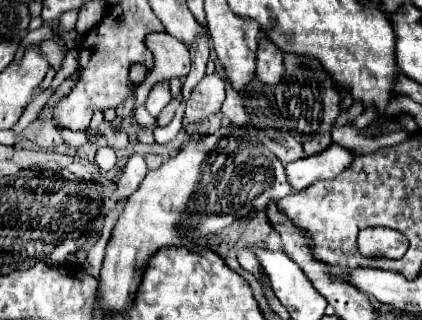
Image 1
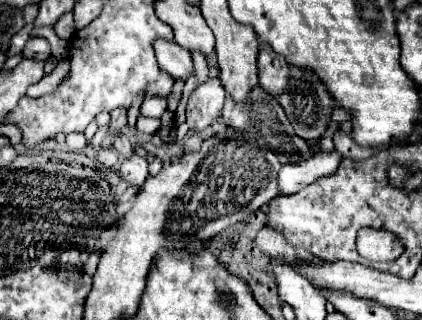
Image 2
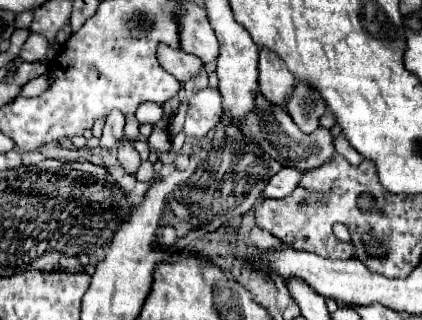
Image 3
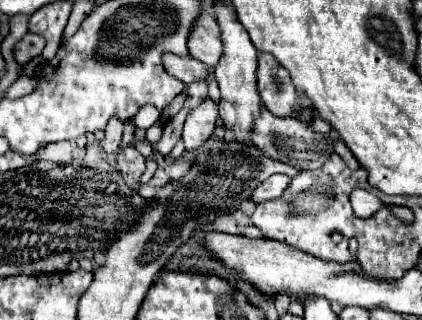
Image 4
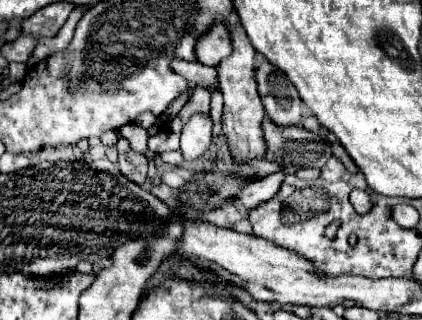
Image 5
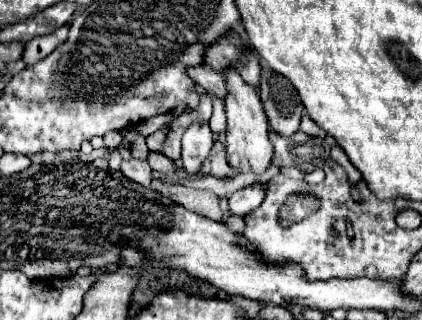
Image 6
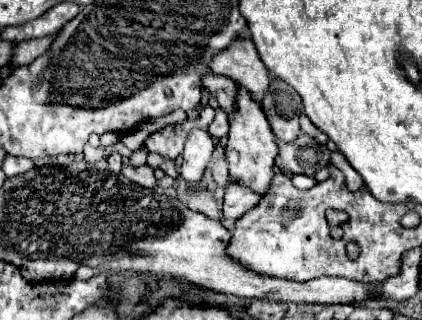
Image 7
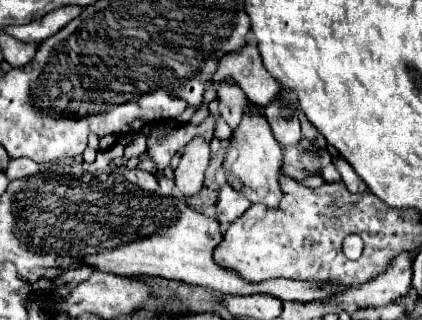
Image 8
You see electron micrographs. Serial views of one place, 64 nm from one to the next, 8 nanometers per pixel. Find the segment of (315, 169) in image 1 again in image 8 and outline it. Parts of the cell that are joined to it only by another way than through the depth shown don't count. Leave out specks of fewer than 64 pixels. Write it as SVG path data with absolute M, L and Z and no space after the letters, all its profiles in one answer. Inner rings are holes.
M226 184L226 186L222 186L222 190L220 190L220 202L216 204L216 208L218 208L216 220L218 220L220 226L226 230L228 224L234 222L236 216L242 216L242 212L244 212L248 206L252 206L252 202L250 202L244 194L236 192L230 184Z

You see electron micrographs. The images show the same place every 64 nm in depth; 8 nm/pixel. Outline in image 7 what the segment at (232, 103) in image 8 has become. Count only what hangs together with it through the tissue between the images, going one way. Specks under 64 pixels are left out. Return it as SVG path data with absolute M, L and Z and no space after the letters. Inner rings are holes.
M210 72L210 74L202 76L202 86L218 100L220 108L226 114L232 114L232 100L234 100L234 94L236 94L236 82L234 80Z

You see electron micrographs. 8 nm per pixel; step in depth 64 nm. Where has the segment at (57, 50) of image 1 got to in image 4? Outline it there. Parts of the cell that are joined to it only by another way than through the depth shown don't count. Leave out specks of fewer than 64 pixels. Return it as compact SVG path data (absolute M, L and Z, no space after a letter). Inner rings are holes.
M28 32L28 34L14 46L14 58L16 58L16 62L22 66L22 64L30 62L32 58L40 56L42 50L44 50L44 46L46 46L44 36L38 36L38 34Z

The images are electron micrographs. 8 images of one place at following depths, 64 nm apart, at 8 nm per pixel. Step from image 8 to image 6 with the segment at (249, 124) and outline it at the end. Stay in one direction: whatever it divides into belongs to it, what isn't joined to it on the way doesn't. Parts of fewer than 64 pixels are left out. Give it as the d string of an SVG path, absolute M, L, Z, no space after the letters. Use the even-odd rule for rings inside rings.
M230 66L224 70L224 82L226 82L226 150L228 150L228 164L236 172L264 172L270 166L274 146L268 140L268 118L264 114L260 96L254 86L242 80L242 76L232 70Z

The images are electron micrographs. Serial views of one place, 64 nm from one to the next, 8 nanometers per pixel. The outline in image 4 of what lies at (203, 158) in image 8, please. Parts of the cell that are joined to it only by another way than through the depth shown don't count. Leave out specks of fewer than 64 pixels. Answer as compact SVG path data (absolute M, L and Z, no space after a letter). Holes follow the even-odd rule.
M210 96L200 106L192 108L184 122L184 132L182 132L186 150L200 148L208 140L208 136L214 132L216 120L218 120L218 106Z

